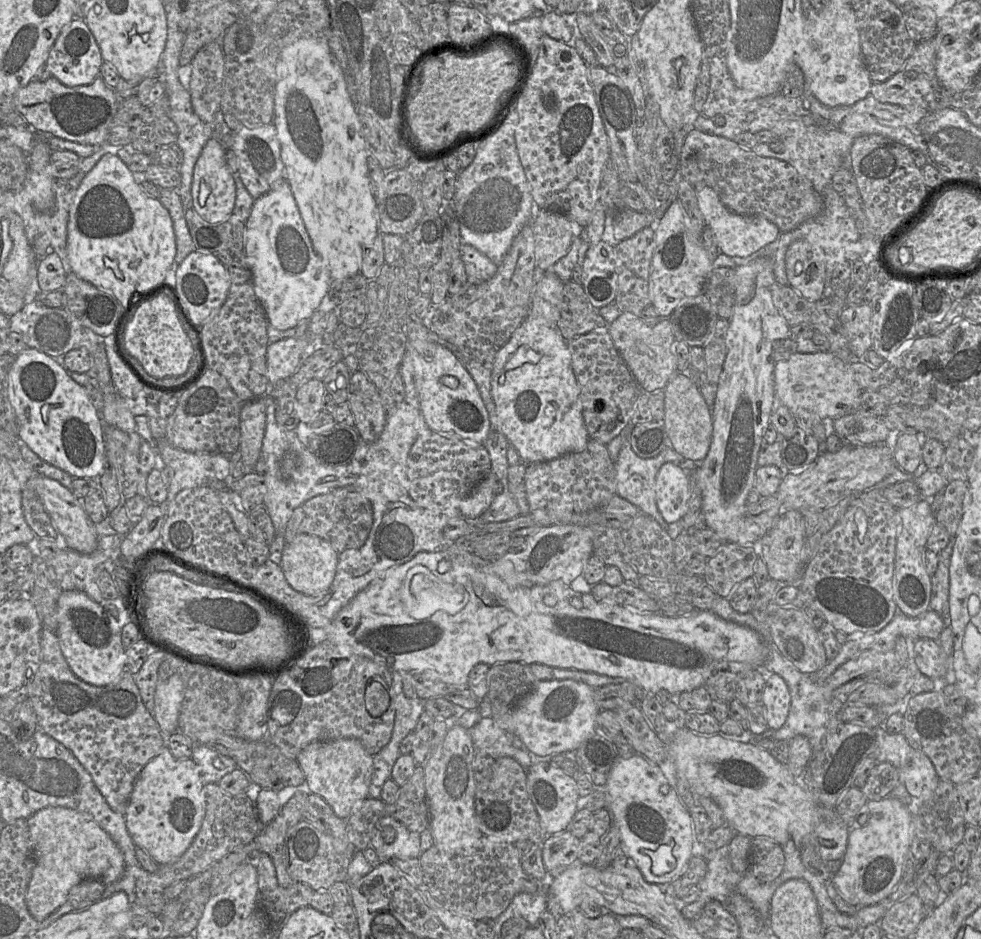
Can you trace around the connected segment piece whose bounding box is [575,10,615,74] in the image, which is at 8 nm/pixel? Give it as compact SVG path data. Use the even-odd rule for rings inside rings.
M580 10L575 15L581 36L595 53L598 65L605 68L609 73L615 74L614 60L609 46L594 24L591 15Z

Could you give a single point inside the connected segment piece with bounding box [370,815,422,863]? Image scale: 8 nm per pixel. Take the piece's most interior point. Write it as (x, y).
(407, 843)

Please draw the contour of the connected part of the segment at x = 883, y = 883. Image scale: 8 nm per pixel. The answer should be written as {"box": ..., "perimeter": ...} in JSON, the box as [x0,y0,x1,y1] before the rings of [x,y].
{"box":[833,797,913,906],"perimeter":[[[893,797],[868,800],[868,822],[849,831],[848,845],[842,857],[842,865],[833,876],[837,891],[855,906],[868,906],[886,899],[901,878],[903,865],[910,853],[913,813],[909,806]]]}

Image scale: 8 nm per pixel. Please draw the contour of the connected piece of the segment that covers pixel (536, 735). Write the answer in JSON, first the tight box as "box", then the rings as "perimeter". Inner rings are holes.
{"box":[513,679,600,756],"perimeter":[[[565,679],[539,681],[535,688],[519,702],[513,712],[514,731],[528,751],[539,756],[551,756],[576,750],[589,736],[596,733],[600,709],[594,700],[594,689],[587,684]]]}

